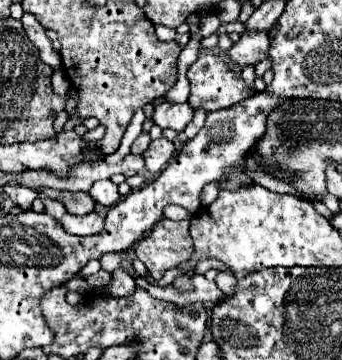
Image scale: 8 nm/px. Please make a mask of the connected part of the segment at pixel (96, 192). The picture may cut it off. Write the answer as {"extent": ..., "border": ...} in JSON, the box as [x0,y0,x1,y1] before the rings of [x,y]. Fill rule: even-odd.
{"extent":[89,180,119,206],"border":[[[99,180],[91,186],[89,190],[91,198],[103,206],[113,206],[119,202],[119,190],[117,190],[117,184],[113,184],[111,180]]]}

